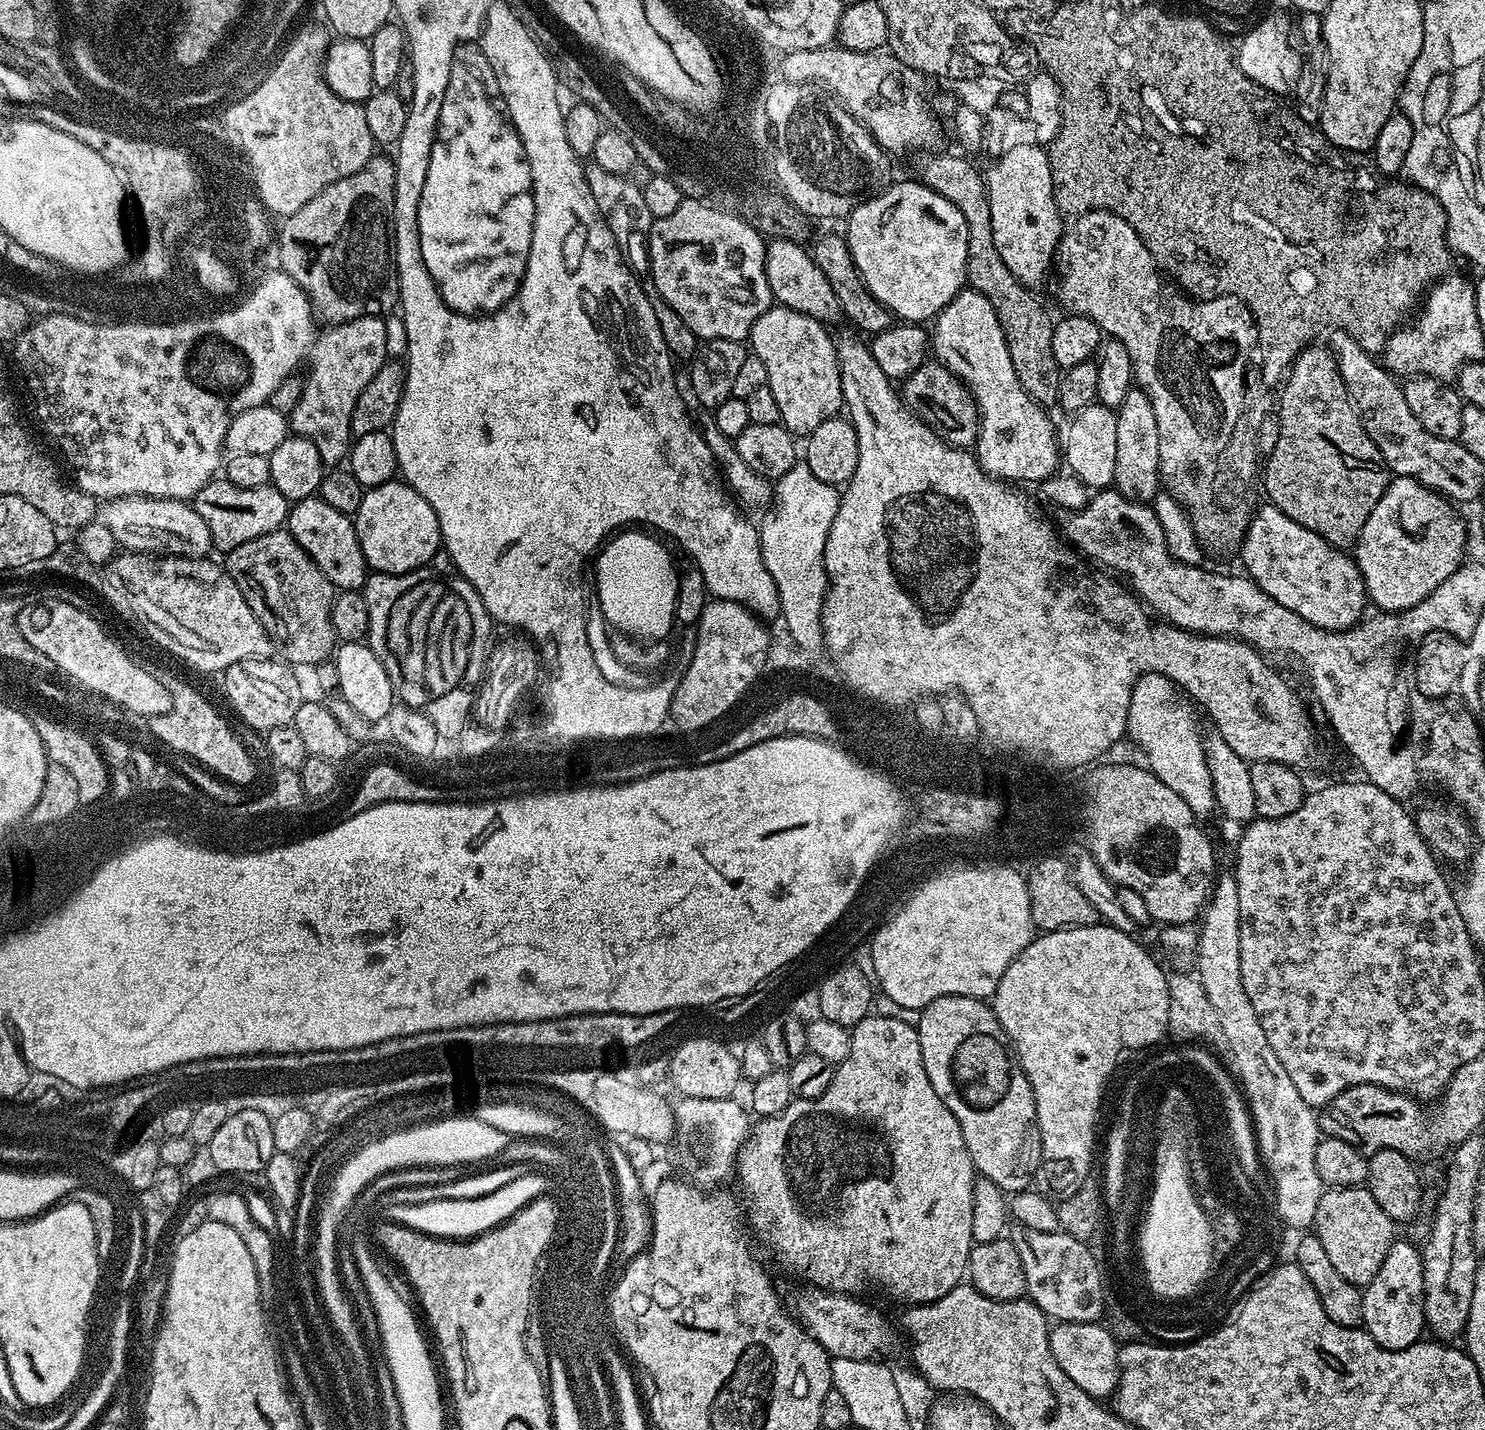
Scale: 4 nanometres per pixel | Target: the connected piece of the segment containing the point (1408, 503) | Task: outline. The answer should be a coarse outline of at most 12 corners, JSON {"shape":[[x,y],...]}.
{"shape":[[1393,475],[1354,545],[1367,599],[1404,612],[1465,563],[1440,493]]}

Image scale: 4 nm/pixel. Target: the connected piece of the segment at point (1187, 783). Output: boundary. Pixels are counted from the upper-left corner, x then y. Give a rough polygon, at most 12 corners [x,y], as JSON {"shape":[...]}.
{"shape":[[1168,677],[1132,688],[1126,736],[1195,816],[1214,808],[1204,736]]}

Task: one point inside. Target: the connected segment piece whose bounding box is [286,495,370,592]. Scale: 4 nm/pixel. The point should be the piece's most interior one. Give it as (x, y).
(329, 537)

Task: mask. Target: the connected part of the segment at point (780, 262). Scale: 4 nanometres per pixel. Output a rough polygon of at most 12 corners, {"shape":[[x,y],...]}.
{"shape":[[769,239],[773,301],[821,322],[838,298],[803,243]]}

